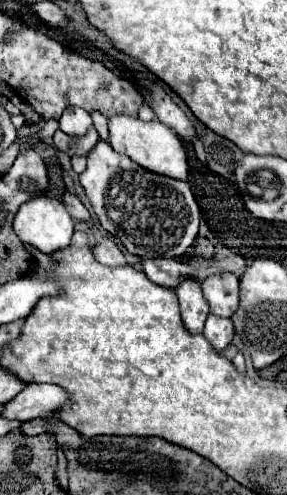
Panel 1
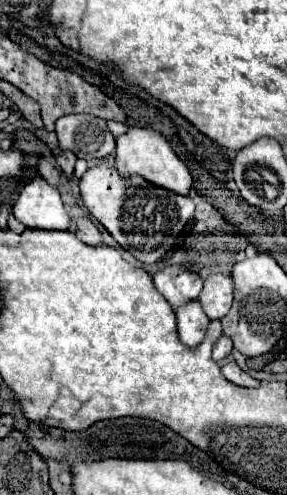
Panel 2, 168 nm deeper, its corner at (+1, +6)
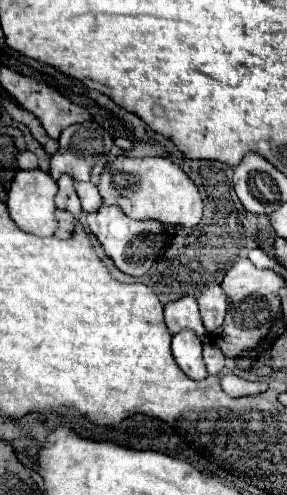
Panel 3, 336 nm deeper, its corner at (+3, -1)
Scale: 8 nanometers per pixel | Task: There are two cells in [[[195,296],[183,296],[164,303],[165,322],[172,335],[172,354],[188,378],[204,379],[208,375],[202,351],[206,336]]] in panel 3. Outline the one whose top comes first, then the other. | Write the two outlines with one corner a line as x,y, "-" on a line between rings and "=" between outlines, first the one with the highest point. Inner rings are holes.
183,296
178,300
164,303
165,322
171,335
177,334
182,329
194,330
201,339
206,336
199,307
195,296
=
182,329
172,335
172,354
188,378
204,379
208,375
202,351
205,341
194,330

